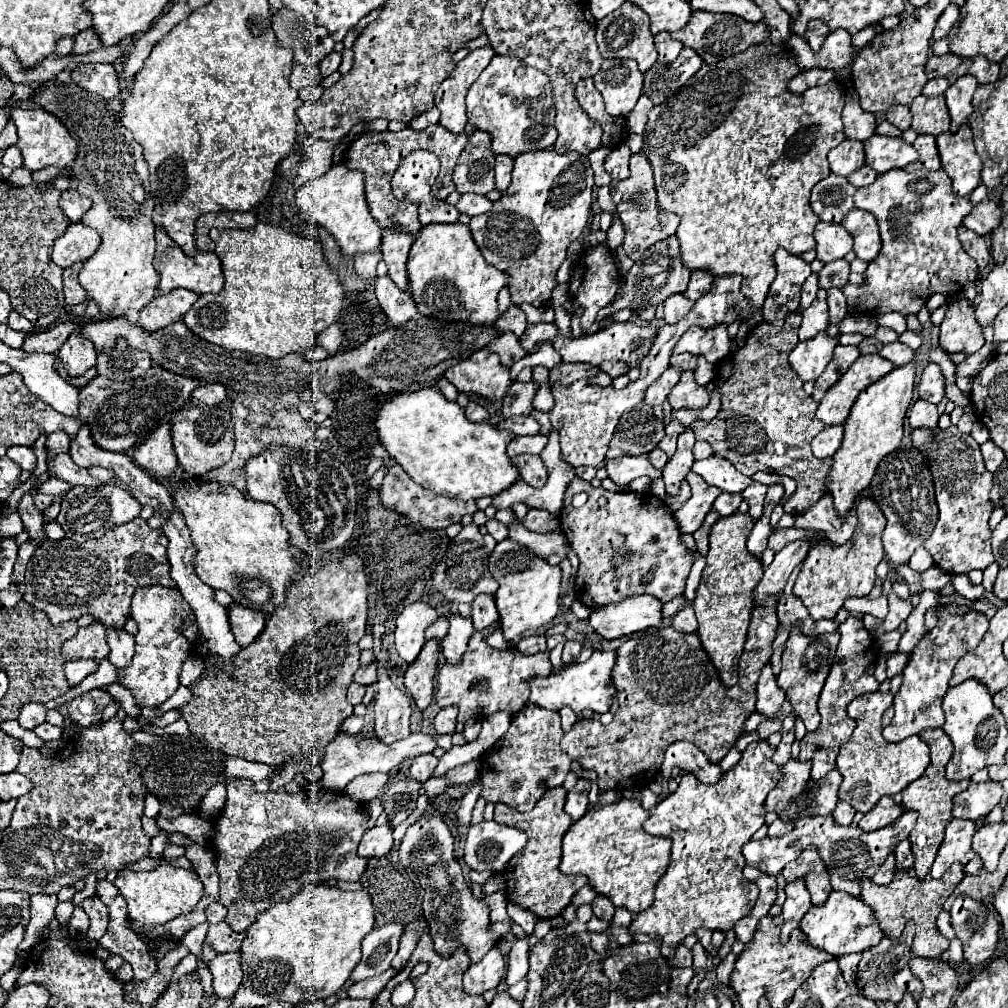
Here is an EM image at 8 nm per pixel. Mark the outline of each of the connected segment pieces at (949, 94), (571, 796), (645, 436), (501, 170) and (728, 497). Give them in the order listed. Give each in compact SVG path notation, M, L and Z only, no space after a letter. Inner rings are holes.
M970 74L966 76L960 76L948 90L946 90L946 104L948 104L948 110L950 110L950 118L952 118L952 124L950 124L950 132L958 130L960 124L964 120L968 120L968 116L974 112L974 106L972 106L972 94L974 90L978 88L978 80Z
M578 780L578 784L568 792L564 810L572 816L572 820L578 820L582 814L586 814L588 792L590 792L590 780Z
M642 410L642 418L628 428L616 428L606 452L606 460L618 456L648 454L664 436L664 424L654 416L654 410Z
M508 154L496 156L496 190L504 192L510 184L510 172L512 172L512 158Z
M722 492L716 502L714 502L714 510L720 514L720 516L730 516L738 510L742 502L742 496L740 494L730 494L730 492Z

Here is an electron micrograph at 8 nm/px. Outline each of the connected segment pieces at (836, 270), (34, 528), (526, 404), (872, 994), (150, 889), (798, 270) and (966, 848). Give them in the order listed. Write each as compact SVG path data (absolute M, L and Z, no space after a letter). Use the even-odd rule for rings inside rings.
M834 260L824 264L824 268L818 272L820 278L820 288L844 288L848 284L848 274L850 274L850 264L846 260Z
M26 492L26 494L22 496L22 500L20 500L20 504L18 504L18 514L20 514L20 518L22 518L22 522L24 522L24 528L28 530L30 538L36 540L36 542L40 542L40 540L44 538L44 536L42 536L42 522L44 522L44 518L42 518L42 512L36 510L30 492Z
M514 382L510 386L510 392L504 398L504 406L502 406L502 416L510 418L516 414L530 414L532 408L532 398L536 394L536 384L528 382Z
M882 938L878 946L872 946L862 952L862 960L858 964L858 974L856 974L856 986L860 994L864 994L870 1000L890 1000L890 1002L900 1002L906 992L922 992L922 982L910 974L908 968L910 952L904 948L900 940L892 938Z
M168 862L154 868L152 872L122 870L122 872L118 872L118 878L114 880L114 886L120 890L122 898L128 904L128 918L132 922L136 922L138 926L142 926L142 928L168 924L176 916L190 912L204 894L202 882L200 882L196 872L176 868Z
M778 248L774 254L778 276L772 282L766 302L762 306L762 316L772 326L784 326L784 320L790 312L800 306L800 288L804 280L810 276L810 264L800 256L792 256L790 252Z
M952 820L946 826L942 846L930 868L932 878L942 878L942 874L954 862L960 862L964 866L966 874L976 874L982 868L982 860L970 848L974 832L976 832L976 828L974 828L972 820Z

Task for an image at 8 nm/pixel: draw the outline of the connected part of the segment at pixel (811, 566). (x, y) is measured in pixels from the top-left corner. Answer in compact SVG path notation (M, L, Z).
M870 496L858 498L856 518L858 518L858 526L846 544L836 546L828 538L820 538L810 548L806 560L802 562L800 574L794 584L794 594L804 602L804 606L808 608L814 620L820 620L820 618L832 620L836 612L842 608L844 598L868 596L874 586L874 580L876 580L874 570L884 558L880 536L882 536L882 530L886 528L886 518L882 510L878 508L878 504L874 502L874 498Z

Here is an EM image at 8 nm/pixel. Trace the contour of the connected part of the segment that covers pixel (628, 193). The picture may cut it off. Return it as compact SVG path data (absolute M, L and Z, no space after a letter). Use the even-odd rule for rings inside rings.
M636 152L630 158L630 178L610 182L610 194L612 194L612 200L616 204L618 216L624 224L624 230L626 230L622 248L624 248L624 252L630 260L634 260L634 262L640 260L640 256L644 254L644 250L648 246L652 246L654 242L664 240L664 238L668 238L670 234L676 232L680 218L674 212L668 212L668 210L660 208L658 198L656 198L654 172L652 172L652 166L650 166L648 158L642 152Z

